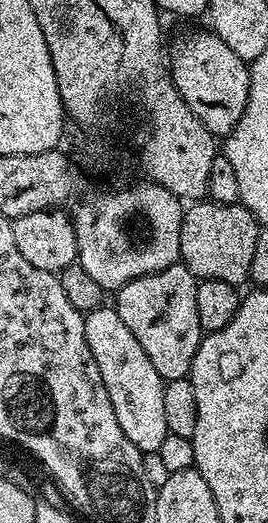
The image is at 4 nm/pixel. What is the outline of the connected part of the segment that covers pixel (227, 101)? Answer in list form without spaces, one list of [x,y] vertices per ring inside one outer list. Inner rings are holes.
[[[213,30],[205,31],[186,32],[183,36],[175,38],[171,48],[169,45],[170,80],[176,86],[180,98],[184,98],[188,110],[192,110],[192,114],[196,114],[196,118],[200,118],[200,122],[204,122],[204,126],[215,138],[225,138],[229,136],[234,128],[234,123],[246,109],[246,95],[250,89],[250,69],[247,61],[242,60],[240,54],[234,53],[224,42],[220,42],[220,38]]]

